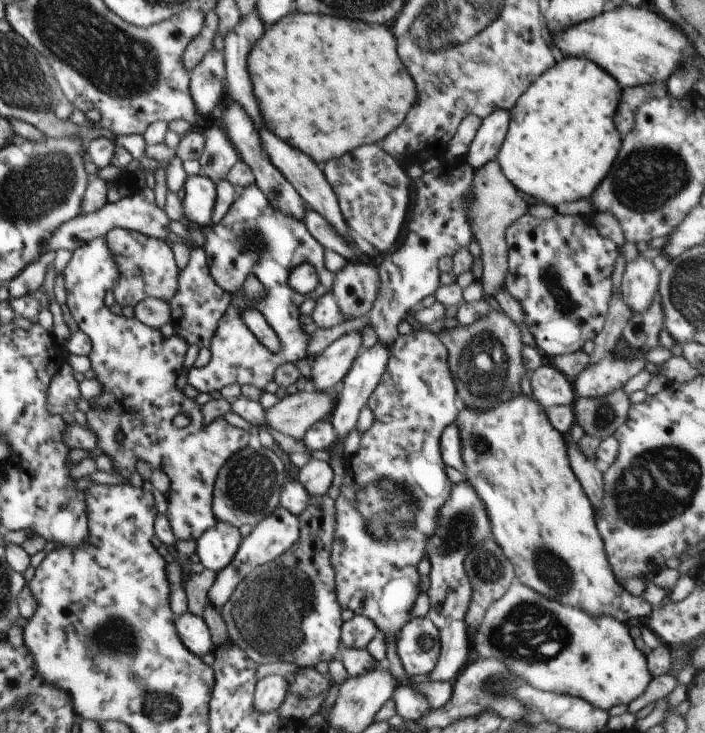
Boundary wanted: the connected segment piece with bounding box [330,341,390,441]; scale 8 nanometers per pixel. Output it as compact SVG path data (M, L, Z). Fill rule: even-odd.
M379 341L370 349L363 348L357 359L352 363L348 374L343 378L342 384L337 389L337 405L333 410L332 426L334 427L337 438L340 441L344 439L356 428L356 421L360 410L367 406L370 395L379 385L380 379L386 370L388 359L390 358L390 348Z

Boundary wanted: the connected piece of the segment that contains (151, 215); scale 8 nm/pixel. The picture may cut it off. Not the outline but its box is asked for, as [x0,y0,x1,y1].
[43,187,170,252]

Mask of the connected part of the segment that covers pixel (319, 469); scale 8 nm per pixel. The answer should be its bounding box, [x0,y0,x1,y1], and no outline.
[298,458,334,497]

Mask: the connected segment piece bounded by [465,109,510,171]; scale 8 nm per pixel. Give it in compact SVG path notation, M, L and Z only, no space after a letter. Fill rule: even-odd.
M496 109L482 121L474 139L465 154L465 161L474 169L482 168L497 158L509 129L509 111Z

